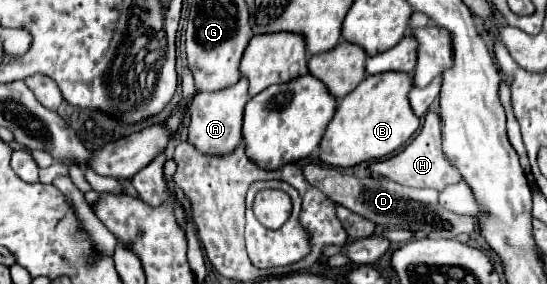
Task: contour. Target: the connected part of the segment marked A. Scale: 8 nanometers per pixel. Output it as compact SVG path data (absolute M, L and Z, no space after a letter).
M241 77L235 85L211 91L211 93L197 93L193 105L189 107L189 143L199 147L203 153L227 153L233 151L235 145L243 137L243 109L249 101L249 81Z

